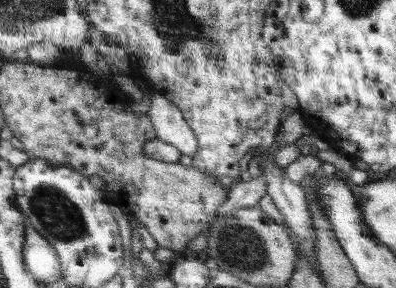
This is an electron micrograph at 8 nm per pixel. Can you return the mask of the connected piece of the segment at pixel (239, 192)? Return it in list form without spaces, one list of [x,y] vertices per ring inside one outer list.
[[[254,173],[250,181],[240,181],[230,189],[226,203],[218,209],[214,219],[222,219],[228,213],[242,209],[242,207],[256,207],[262,195],[266,195],[266,177],[262,173]]]

